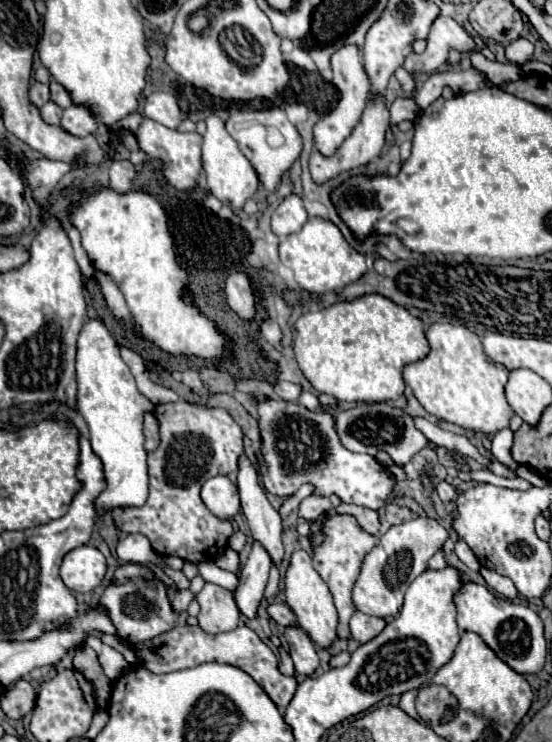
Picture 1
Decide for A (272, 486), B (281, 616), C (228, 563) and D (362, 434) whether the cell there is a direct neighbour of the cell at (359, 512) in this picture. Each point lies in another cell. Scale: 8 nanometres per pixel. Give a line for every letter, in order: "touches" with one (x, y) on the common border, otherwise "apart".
A: touches (362, 505)
B: apart
C: apart
D: apart

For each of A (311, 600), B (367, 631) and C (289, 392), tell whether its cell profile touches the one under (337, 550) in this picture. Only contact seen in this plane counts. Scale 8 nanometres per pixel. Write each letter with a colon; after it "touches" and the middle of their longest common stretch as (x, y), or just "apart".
A: touches (330, 594)
B: touches (349, 624)
C: apart

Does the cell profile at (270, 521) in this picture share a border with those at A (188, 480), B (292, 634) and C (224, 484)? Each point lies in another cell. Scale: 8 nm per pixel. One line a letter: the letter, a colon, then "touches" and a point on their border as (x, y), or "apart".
A: touches (237, 460)
B: apart
C: touches (238, 496)

